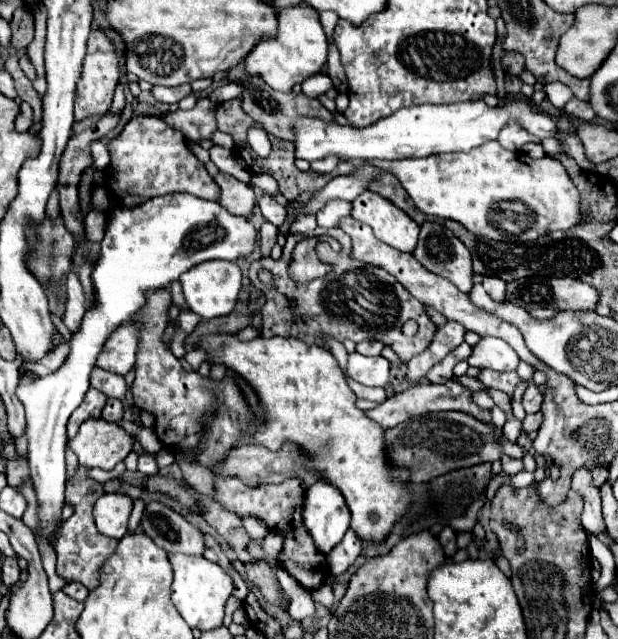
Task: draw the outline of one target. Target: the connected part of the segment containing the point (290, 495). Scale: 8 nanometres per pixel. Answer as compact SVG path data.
M214 479L216 495L214 499L228 511L236 513L238 517L258 517L262 519L270 529L284 535L284 549L278 555L280 567L288 571L300 585L324 585L326 577L330 575L326 557L314 547L314 541L310 539L304 523L302 523L302 503L304 503L304 491L298 479L290 479L286 483L280 483L278 487L242 487L242 483L236 483L236 479Z

